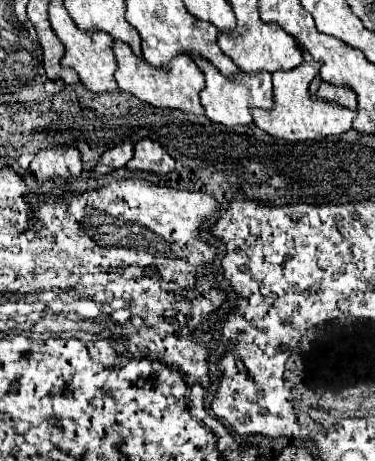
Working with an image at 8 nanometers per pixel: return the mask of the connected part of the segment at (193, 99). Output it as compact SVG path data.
M114 41L114 55L118 59L118 69L114 73L114 79L122 91L130 91L140 101L146 101L154 107L170 107L170 109L182 109L188 113L204 115L204 109L200 105L198 93L204 87L204 75L188 55L178 55L170 61L170 67L150 67L144 57L134 57L134 51L126 47L122 41Z

